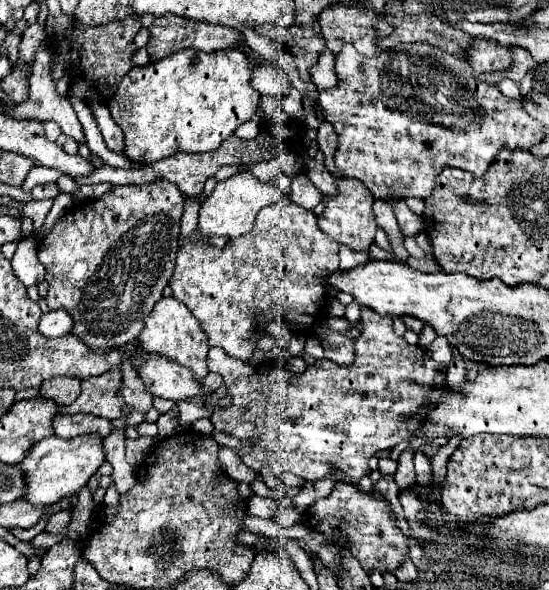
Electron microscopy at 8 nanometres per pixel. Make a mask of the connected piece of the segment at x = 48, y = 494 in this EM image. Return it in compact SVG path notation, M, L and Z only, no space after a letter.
M85 434L69 440L55 438L55 436L45 438L43 442L37 442L31 448L31 454L27 454L23 462L17 464L17 468L25 478L25 494L21 500L33 506L55 504L61 498L79 492L103 462L105 458L101 450L101 438L95 434Z

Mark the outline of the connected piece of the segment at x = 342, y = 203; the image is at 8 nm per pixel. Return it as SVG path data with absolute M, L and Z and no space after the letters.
M341 176L341 178L337 178L337 184L339 184L337 196L321 194L321 202L325 204L325 212L321 216L317 216L317 222L319 222L321 230L327 232L335 242L345 244L345 246L349 246L351 250L357 250L357 252L369 250L369 246L375 238L375 228L377 228L377 222L375 222L375 216L373 216L375 198L367 190L367 186L363 186L363 182L357 179Z

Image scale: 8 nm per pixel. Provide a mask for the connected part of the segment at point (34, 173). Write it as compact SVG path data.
M33 166L31 170L29 170L29 174L25 176L25 180L23 180L23 184L21 184L21 188L23 190L31 190L31 188L35 188L37 184L47 184L47 182L57 182L57 178L61 176L61 172L59 170L53 170L53 168L39 168L39 166Z

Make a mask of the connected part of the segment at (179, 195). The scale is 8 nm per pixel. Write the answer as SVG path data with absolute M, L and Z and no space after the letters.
M155 180L143 186L115 186L101 198L67 210L47 238L41 240L39 262L45 266L45 280L49 284L47 306L49 310L63 308L71 314L75 320L71 334L85 342L87 348L111 350L137 340L143 330L143 320L163 298L163 288L171 282L185 202L187 196L167 180Z

